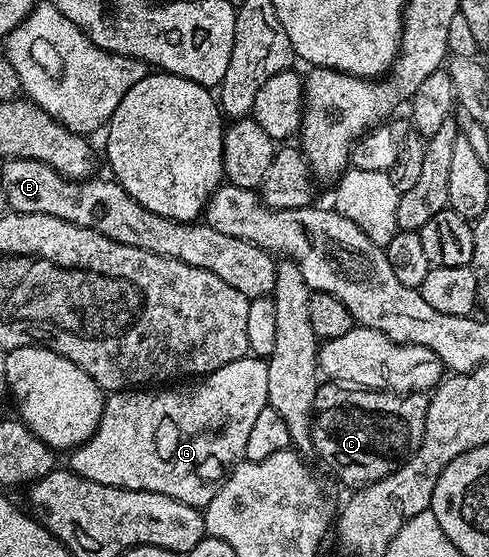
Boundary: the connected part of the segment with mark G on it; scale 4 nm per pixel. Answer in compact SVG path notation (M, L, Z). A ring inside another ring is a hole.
M251 355L242 359L234 359L234 363L226 363L226 367L218 367L218 371L201 376L197 385L184 383L181 389L152 389L153 387L137 387L131 391L116 391L104 402L102 417L94 435L90 435L88 441L71 450L70 468L72 472L80 477L90 479L94 483L102 483L110 487L119 489L133 489L134 491L150 491L158 495L170 495L170 499L178 499L178 503L195 505L197 507L207 507L210 499L214 499L216 490L220 488L220 482L228 476L233 465L237 464L244 457L246 451L246 438L250 436L250 430L257 415L263 409L268 408L268 392L266 386L268 382L268 363L263 357L253 357Z

